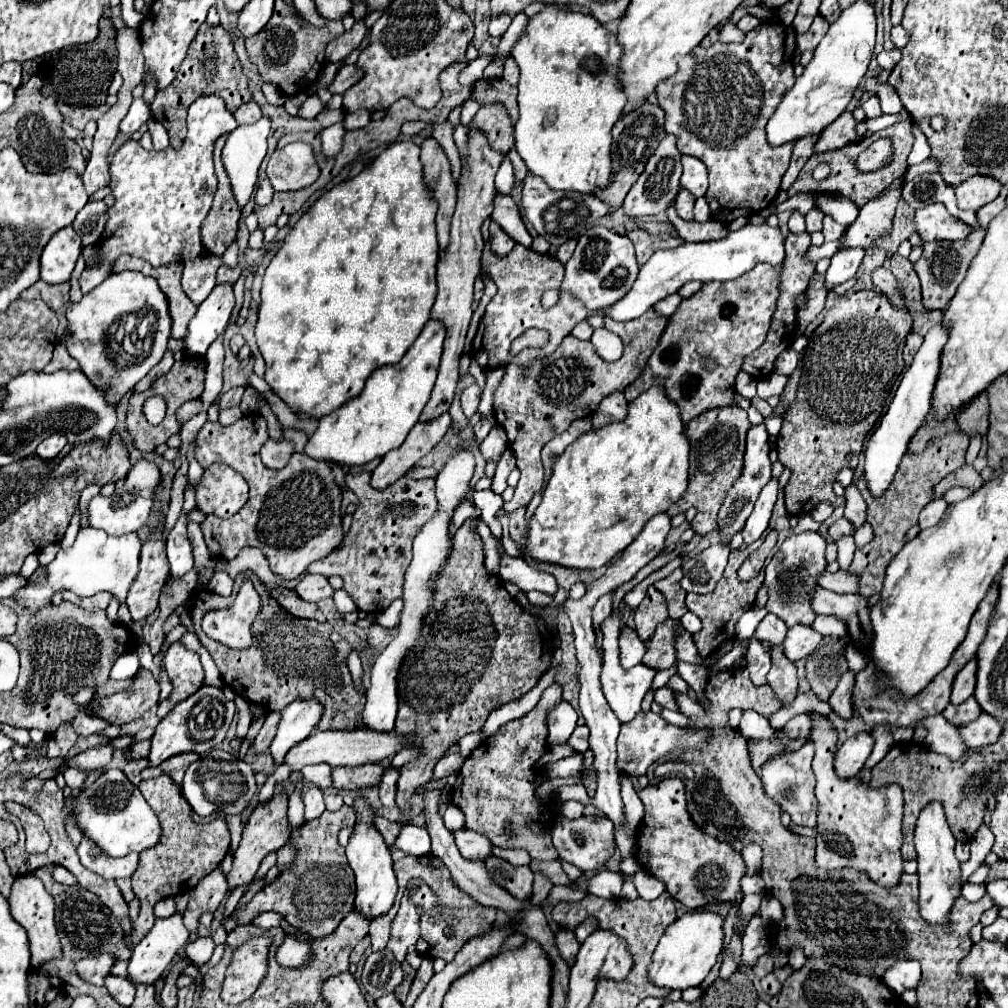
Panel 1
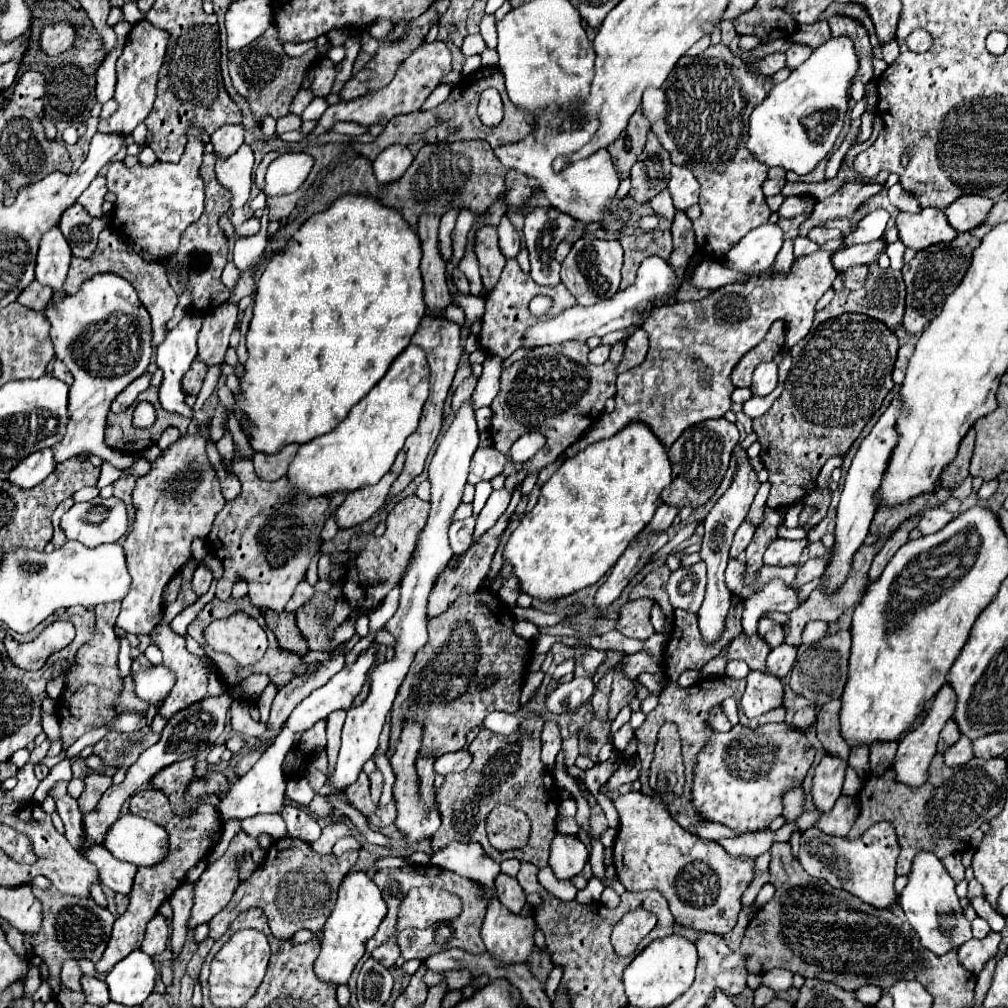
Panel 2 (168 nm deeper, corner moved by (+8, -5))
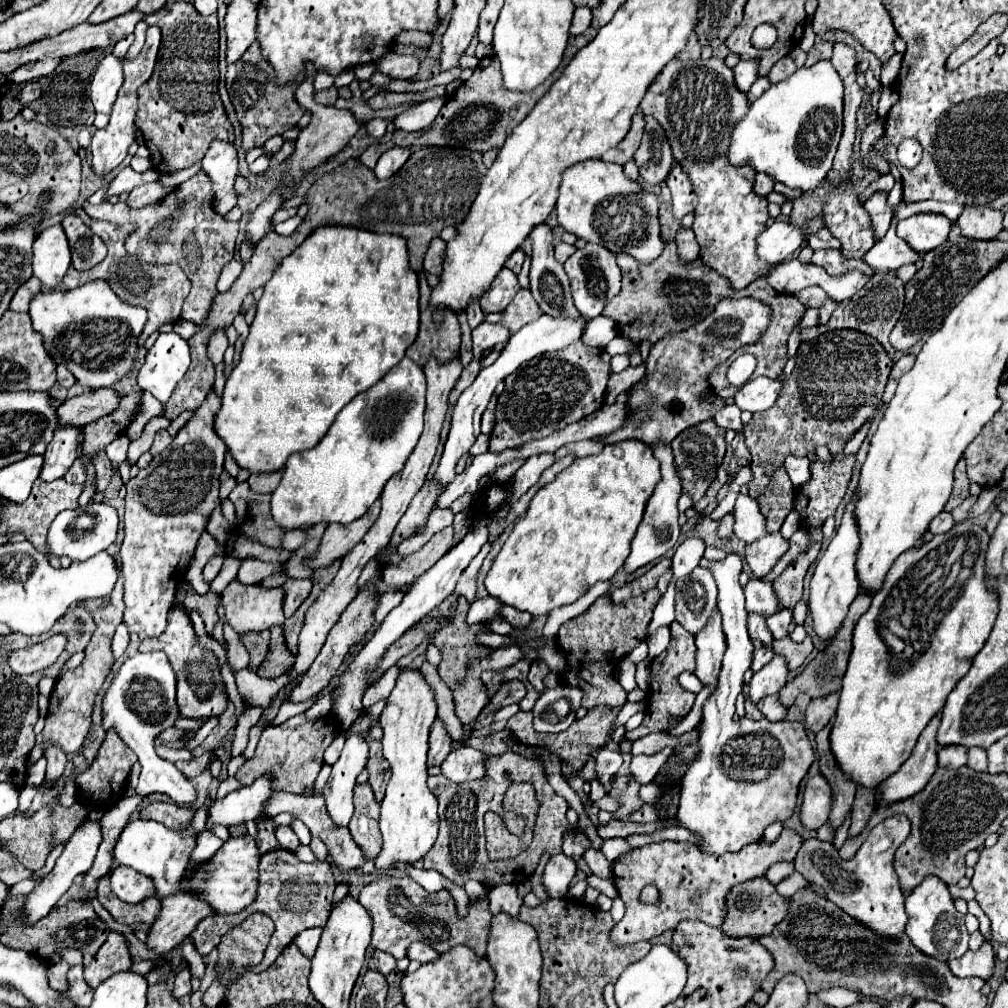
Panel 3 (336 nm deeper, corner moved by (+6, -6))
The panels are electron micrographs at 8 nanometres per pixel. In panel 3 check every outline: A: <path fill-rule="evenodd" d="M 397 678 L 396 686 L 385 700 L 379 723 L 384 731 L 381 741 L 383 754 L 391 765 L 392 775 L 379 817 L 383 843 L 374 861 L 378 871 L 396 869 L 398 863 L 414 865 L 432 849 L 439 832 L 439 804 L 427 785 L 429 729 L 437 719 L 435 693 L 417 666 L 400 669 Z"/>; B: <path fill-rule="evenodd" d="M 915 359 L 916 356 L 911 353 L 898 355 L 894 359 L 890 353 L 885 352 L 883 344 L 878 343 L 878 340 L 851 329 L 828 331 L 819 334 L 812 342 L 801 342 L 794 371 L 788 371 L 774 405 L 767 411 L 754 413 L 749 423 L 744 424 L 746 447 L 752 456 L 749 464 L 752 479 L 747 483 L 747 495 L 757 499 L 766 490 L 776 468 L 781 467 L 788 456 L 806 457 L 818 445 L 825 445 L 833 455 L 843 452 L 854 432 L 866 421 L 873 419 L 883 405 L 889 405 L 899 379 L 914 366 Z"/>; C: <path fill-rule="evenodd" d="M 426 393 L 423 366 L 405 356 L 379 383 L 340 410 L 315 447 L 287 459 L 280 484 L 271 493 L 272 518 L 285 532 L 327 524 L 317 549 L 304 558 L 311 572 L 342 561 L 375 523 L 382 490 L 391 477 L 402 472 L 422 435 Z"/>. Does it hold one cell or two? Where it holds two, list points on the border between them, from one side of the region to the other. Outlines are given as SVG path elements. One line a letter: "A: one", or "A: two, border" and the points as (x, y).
A: one
B: two, border (894, 359), (881, 398), (883, 404)
C: two, border (378, 499), (360, 518), (356, 518), (345, 525), (338, 523), (327, 525)

